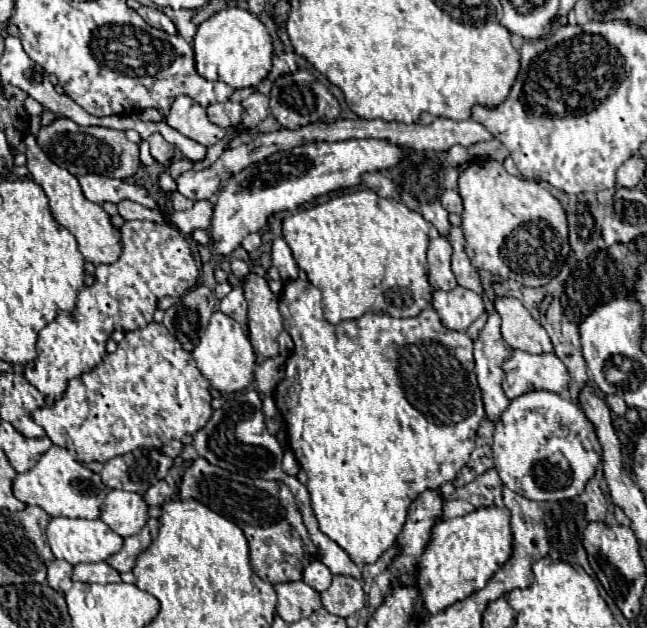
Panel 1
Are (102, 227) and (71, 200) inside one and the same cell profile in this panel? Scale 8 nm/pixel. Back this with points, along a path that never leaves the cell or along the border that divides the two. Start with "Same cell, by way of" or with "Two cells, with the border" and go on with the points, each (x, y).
Same cell, by way of (100, 229)

